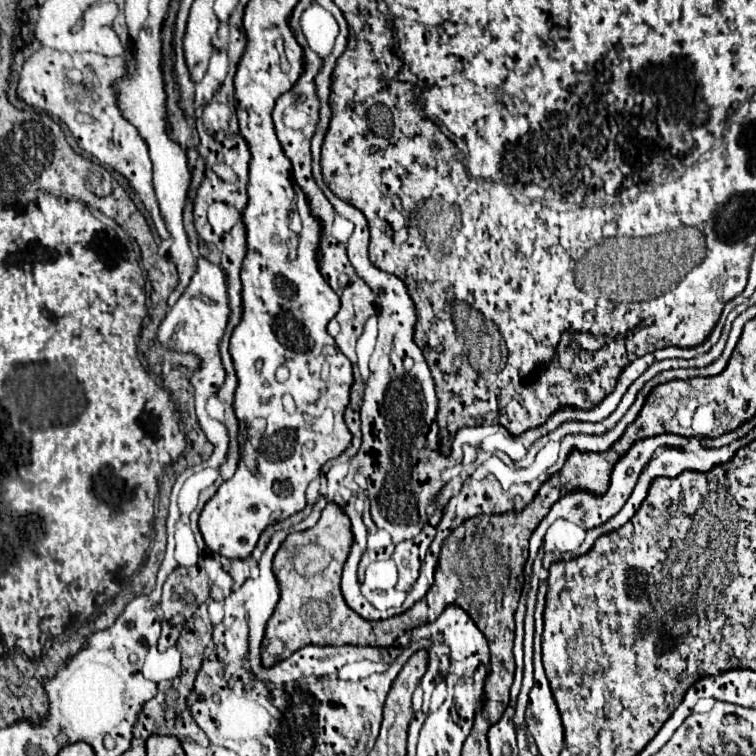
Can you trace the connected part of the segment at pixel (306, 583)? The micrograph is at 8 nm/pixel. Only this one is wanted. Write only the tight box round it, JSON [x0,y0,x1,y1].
[261,502,407,668]

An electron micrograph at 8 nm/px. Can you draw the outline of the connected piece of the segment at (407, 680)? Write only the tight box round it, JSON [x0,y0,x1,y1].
[377,650,429,742]

